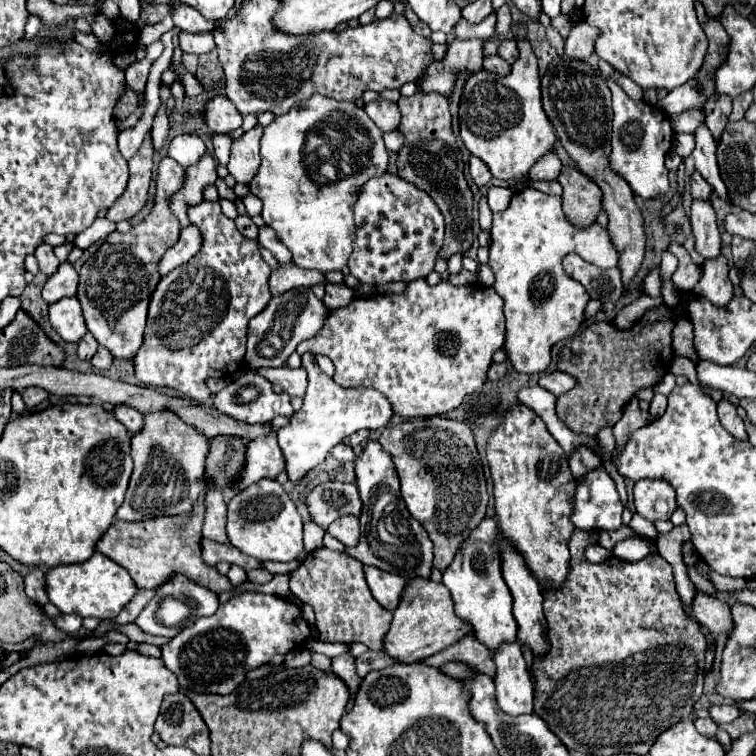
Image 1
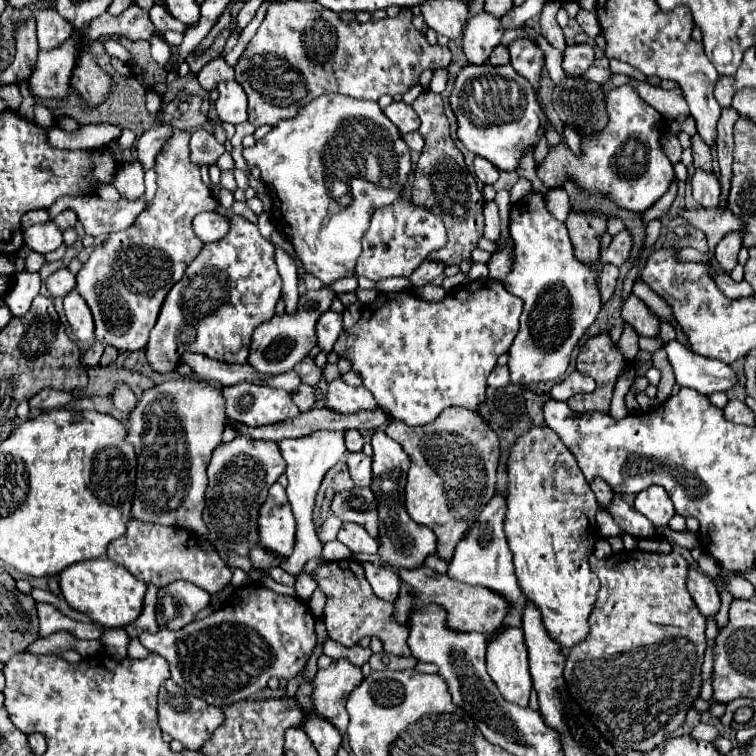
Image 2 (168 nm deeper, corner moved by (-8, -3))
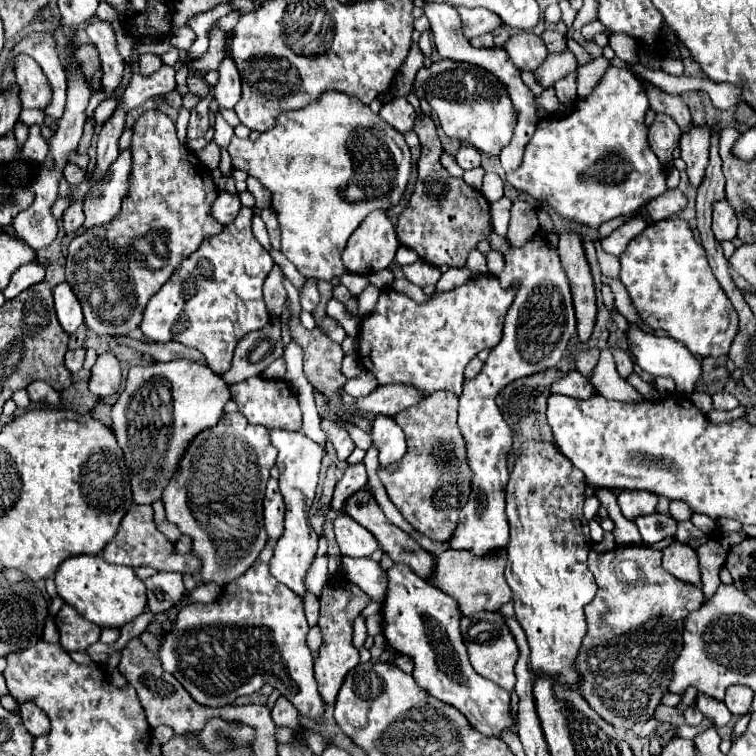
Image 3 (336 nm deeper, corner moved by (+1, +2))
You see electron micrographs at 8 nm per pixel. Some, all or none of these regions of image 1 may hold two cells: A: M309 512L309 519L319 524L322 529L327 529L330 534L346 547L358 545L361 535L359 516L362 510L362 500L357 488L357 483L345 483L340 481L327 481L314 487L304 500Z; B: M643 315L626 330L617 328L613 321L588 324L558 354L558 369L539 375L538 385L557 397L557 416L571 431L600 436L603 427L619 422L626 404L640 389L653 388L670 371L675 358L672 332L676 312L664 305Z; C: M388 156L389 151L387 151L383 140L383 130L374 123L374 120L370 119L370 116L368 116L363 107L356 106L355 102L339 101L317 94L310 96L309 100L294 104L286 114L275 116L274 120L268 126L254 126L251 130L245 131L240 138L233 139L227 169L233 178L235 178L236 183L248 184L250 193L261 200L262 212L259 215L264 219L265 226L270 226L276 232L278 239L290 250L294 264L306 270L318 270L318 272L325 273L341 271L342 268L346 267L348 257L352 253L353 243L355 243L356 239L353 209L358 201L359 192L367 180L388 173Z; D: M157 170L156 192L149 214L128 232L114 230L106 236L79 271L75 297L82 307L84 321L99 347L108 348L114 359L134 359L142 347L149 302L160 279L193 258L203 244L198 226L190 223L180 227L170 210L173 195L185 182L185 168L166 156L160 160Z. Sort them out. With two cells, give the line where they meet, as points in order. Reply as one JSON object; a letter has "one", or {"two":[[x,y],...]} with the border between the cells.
{"A":{"two":[[358,517],[355,515],[341,515],[327,529]]},"B":{"two":[[558,369],[569,373],[576,380],[576,384],[557,397]]},"C":{"two":[[263,127],[259,139],[260,163],[248,184]]},"D":{"two":[[181,227],[175,243],[158,260],[157,270],[162,276]]}}

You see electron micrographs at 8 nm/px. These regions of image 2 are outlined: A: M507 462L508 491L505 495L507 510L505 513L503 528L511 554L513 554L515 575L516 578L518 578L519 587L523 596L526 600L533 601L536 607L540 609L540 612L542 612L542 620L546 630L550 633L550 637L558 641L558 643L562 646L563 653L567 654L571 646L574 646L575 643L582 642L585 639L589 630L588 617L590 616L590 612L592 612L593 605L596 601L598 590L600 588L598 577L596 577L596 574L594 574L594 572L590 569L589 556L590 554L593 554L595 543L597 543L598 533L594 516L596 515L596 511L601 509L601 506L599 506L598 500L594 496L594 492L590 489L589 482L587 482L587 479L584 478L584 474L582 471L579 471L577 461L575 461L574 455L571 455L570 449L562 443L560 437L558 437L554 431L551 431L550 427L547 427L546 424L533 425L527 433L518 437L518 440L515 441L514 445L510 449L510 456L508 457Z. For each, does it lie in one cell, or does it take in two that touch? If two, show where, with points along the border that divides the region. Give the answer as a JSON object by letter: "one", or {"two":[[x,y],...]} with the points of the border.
{"A":"one"}

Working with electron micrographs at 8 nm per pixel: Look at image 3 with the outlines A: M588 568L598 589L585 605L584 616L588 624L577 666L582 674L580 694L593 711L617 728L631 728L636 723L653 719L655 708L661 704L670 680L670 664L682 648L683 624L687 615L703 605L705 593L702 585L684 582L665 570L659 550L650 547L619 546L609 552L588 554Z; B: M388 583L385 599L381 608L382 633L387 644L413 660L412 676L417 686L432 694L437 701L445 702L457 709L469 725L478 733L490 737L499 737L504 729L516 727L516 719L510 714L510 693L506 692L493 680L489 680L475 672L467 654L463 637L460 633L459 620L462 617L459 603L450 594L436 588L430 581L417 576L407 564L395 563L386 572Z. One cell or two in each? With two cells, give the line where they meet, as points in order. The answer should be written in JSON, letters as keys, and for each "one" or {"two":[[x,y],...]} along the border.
{"A":"one","B":"one"}

